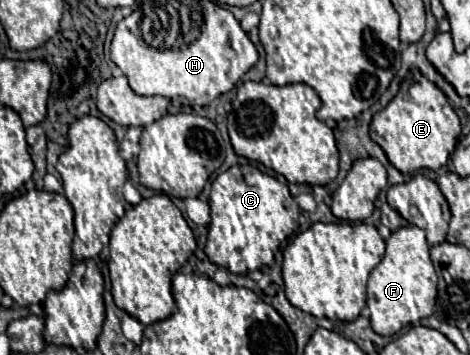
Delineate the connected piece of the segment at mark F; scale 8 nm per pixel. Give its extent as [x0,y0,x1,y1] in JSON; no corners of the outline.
[368,225,438,335]

